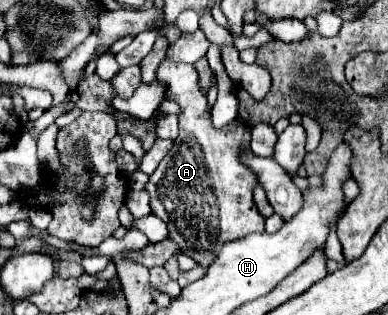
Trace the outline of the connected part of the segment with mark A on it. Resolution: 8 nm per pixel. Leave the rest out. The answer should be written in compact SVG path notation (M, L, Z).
M163 58L157 68L157 80L165 84L167 100L177 102L181 112L179 136L147 184L151 212L167 224L169 238L179 244L183 254L199 266L209 268L225 242L265 230L265 218L253 200L253 190L259 180L255 172L241 162L241 152L251 146L251 132L241 118L231 120L223 128L213 126L211 106L207 94L201 92L199 72L193 64Z

